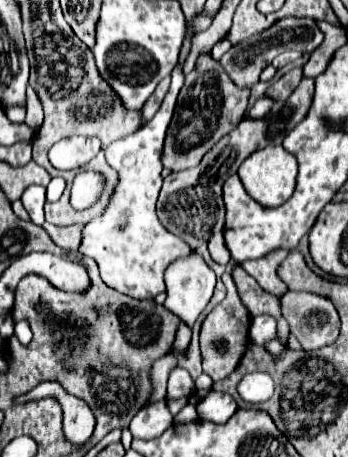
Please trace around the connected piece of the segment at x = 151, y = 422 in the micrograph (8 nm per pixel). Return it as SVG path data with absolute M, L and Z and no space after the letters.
M164 401L142 407L130 421L130 431L136 439L156 439L172 425L172 415Z

